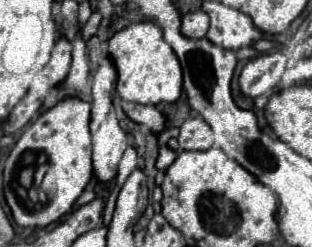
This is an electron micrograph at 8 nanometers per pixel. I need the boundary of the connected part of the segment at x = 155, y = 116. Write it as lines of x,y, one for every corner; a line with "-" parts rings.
123,101
123,111
131,121
145,125
153,135
159,135
165,129
167,115
161,113
155,105
139,105
139,103

